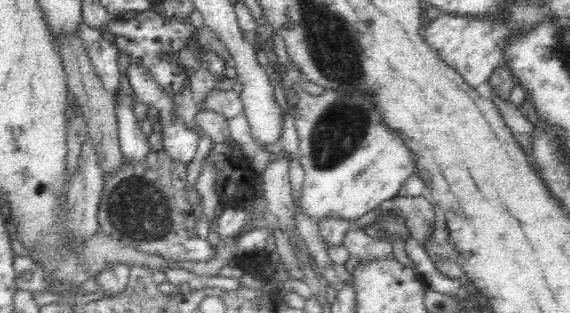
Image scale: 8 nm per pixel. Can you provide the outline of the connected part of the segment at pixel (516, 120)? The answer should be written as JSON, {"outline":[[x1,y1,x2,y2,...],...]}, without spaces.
{"outline":[[493,91,491,94,491,98,493,100,493,104,495,105,495,108,498,109,499,115,501,115,501,118,504,120,504,125,510,130,510,133,512,134,514,141,519,145,519,148,522,150,522,153,524,154,524,157,527,159,527,162,530,164,532,171,536,174,536,177,540,181,544,182,543,187,545,187,547,191,551,191,548,183,545,183,545,181,543,181,542,174,540,174,540,164,538,164,538,160,536,160,536,156,532,154,532,139,534,139,534,131,536,131,537,127,530,120,524,117,522,113,516,110,516,108,510,103,510,101,502,101,497,95,495,95,495,93,493,93]]}

